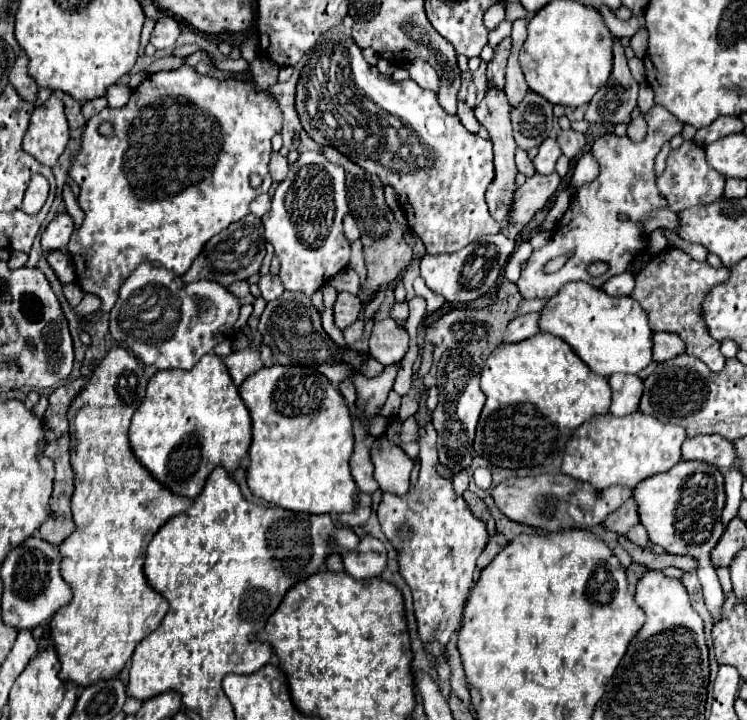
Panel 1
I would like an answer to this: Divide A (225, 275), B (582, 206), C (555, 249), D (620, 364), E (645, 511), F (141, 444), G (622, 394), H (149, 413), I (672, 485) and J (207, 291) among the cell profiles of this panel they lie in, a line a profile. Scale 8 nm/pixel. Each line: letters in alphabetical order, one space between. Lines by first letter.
A
B C
D
E I
F H
G
J

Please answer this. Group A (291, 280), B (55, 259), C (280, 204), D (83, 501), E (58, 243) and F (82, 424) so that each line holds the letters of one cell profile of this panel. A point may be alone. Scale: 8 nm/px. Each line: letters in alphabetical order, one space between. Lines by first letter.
A C
B
D F
E

